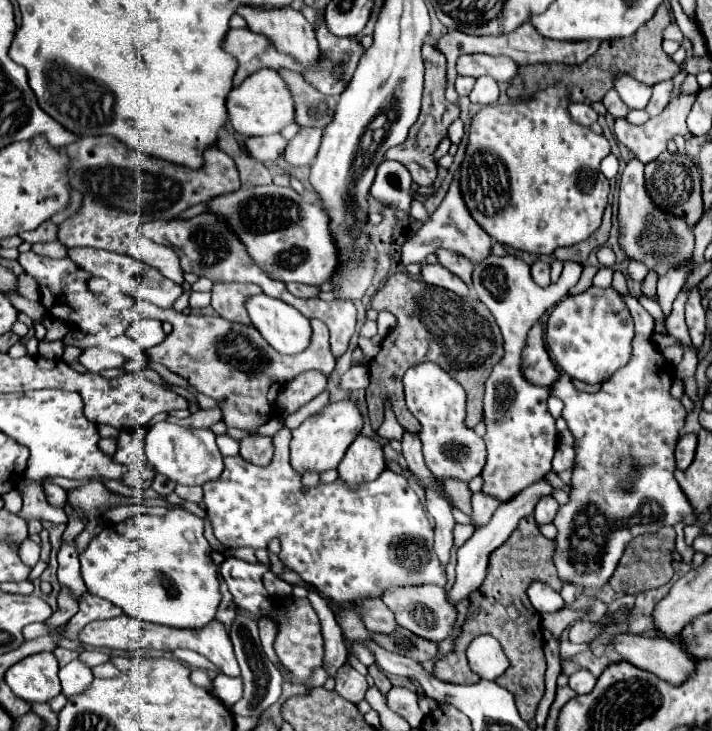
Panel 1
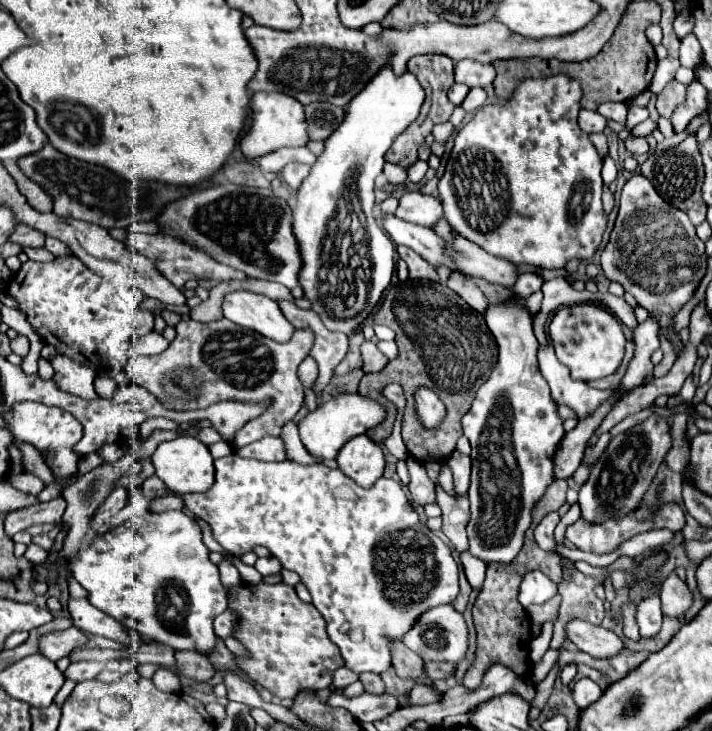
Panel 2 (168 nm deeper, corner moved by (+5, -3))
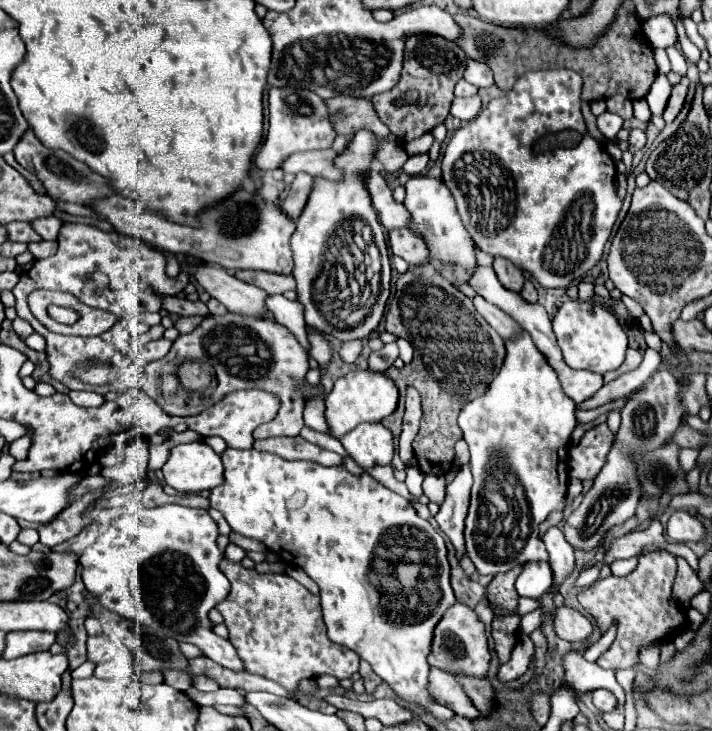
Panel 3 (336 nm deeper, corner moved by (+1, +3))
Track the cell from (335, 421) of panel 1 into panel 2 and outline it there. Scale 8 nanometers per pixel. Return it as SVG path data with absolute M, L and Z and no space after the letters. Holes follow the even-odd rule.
M340 392L332 400L324 402L318 410L310 412L302 422L300 422L300 438L308 452L316 458L336 458L338 450L354 436L360 436L368 432L370 428L382 424L386 420L386 410L382 404L378 404L372 398L366 398L362 394L350 394L350 392Z

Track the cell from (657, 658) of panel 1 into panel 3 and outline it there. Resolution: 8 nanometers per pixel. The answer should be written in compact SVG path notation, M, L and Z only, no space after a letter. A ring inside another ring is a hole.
M562 606L556 610L554 630L560 638L564 638L568 642L584 642L592 636L594 624L584 614L580 614L578 610Z

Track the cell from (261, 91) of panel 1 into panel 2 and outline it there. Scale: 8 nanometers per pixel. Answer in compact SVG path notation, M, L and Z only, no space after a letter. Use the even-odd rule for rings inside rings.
M260 92L252 96L252 128L244 134L240 142L240 150L246 158L258 160L264 154L270 154L278 148L286 146L306 146L310 142L308 136L308 124L304 116L304 104L300 104L296 98L280 94L280 92Z

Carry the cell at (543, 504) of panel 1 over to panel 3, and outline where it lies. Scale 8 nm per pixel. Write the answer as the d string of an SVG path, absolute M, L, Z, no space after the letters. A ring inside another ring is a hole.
M552 526L542 542L550 554L550 568L554 572L554 582L562 582L568 572L574 568L574 548L564 540L564 534L558 526Z

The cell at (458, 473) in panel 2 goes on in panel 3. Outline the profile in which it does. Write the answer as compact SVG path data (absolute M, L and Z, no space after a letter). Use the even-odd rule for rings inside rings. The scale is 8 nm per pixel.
M462 466L454 480L446 488L446 500L440 506L440 512L436 514L436 522L440 530L450 538L450 542L456 548L458 558L464 552L464 518L468 512L470 502L470 486L472 486L472 472L470 466Z

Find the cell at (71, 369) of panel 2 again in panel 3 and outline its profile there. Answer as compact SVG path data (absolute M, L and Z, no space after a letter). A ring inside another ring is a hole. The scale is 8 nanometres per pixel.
M70 390L70 400L78 406L86 406L86 408L92 408L92 406L100 406L104 404L104 396L102 394L96 394L96 392L78 392L78 390Z

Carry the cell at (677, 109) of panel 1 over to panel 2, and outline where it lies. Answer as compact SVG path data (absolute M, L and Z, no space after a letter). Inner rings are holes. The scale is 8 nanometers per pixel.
M630 136L630 138L626 138L624 144L626 144L628 152L634 154L634 156L638 156L638 154L646 154L646 152L648 152L648 142L646 142L644 138L634 138L634 136Z

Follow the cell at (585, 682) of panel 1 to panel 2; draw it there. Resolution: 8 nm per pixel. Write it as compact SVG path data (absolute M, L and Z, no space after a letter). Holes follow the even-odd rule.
M580 678L576 682L574 690L572 690L572 696L574 696L574 702L578 704L578 708L584 710L584 708L588 708L590 704L594 704L602 696L602 690L590 678Z

